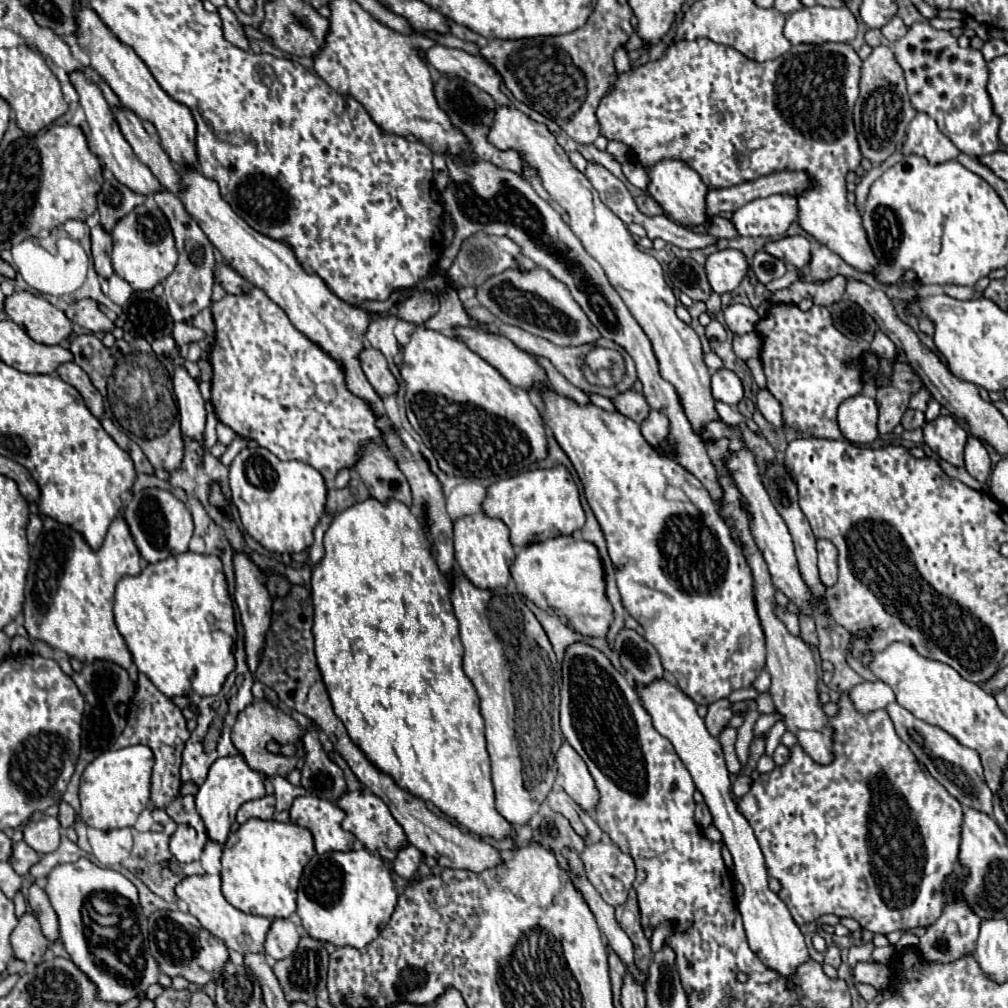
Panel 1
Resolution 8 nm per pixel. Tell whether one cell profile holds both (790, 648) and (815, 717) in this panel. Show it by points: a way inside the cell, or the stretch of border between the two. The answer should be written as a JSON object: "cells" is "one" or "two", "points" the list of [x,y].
{"cells":"one","points":[[805,684]]}

